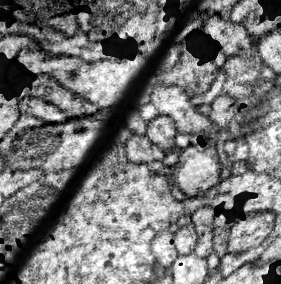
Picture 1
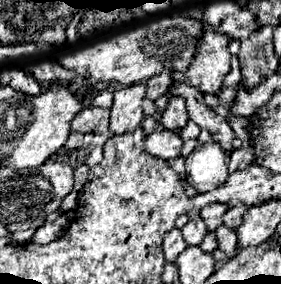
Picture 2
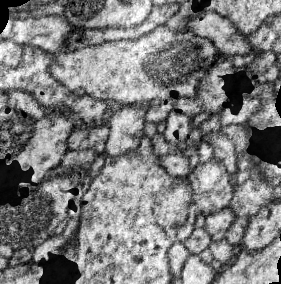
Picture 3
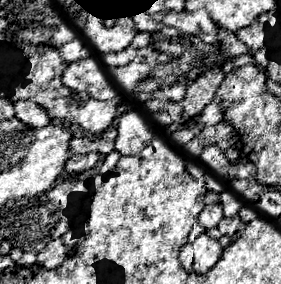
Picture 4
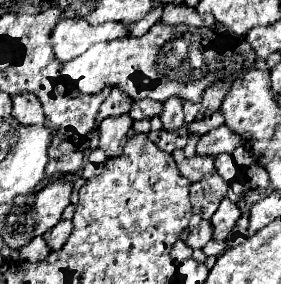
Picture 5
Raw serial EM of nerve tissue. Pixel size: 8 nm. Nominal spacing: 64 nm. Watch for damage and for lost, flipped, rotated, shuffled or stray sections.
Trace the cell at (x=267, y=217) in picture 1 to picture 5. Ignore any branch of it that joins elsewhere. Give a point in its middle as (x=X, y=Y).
(x=278, y=204)

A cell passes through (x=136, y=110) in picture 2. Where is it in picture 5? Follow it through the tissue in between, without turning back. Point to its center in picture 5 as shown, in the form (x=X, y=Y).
(x=115, y=132)

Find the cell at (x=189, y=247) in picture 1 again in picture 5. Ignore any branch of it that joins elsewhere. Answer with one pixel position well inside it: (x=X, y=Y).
(x=199, y=237)

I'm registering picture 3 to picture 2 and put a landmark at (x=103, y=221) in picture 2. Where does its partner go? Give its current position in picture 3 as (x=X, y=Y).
(x=106, y=234)

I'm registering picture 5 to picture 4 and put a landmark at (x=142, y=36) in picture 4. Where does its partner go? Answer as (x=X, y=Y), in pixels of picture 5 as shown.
(x=158, y=9)

